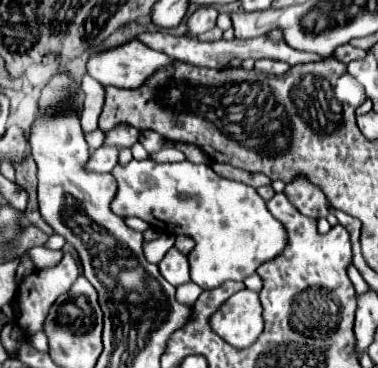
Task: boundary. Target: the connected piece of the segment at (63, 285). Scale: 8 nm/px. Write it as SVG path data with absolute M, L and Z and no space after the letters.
M64 252L57 266L35 270L29 274L23 284L17 288L17 300L21 306L19 326L29 338L35 330L41 330L41 322L49 306L71 288L79 276L77 258L71 252Z

